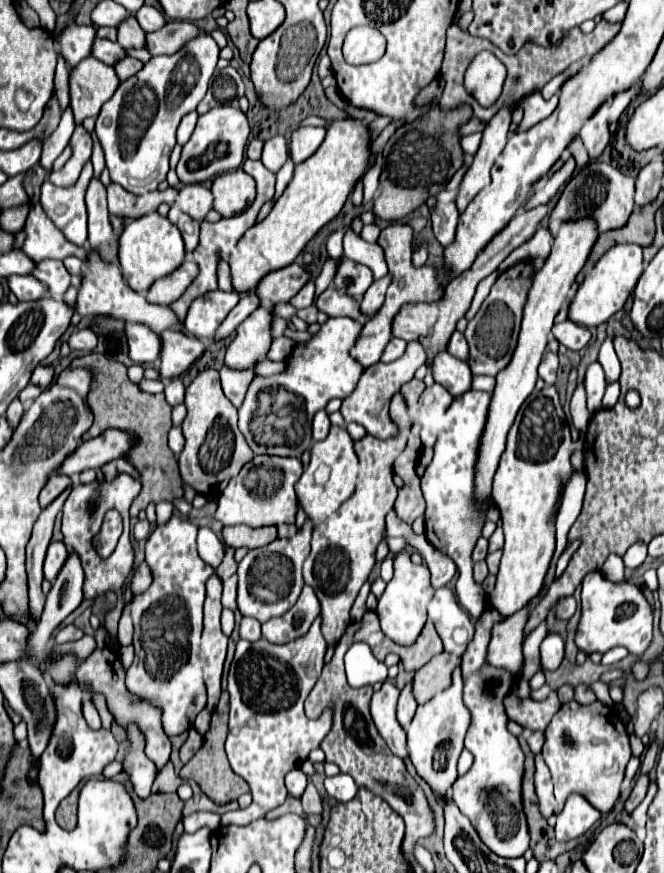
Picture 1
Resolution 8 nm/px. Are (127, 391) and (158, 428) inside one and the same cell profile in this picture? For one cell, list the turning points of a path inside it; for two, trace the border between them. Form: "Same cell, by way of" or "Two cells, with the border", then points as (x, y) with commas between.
Same cell, by way of (145, 408)

